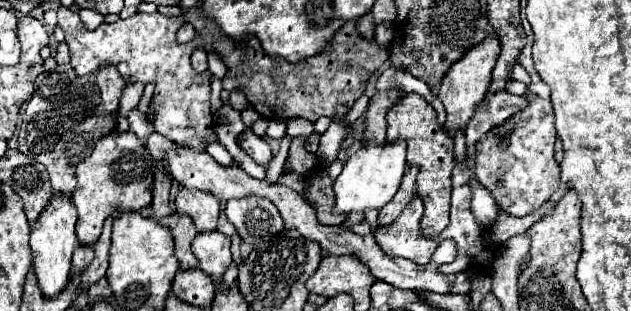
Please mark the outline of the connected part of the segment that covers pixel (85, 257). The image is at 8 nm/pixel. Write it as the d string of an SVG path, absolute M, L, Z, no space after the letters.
M77 245L75 253L73 253L73 261L71 261L71 275L79 275L83 273L83 269L93 261L93 249L91 247L83 247Z

